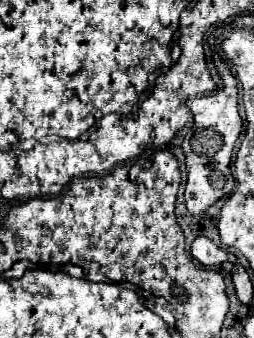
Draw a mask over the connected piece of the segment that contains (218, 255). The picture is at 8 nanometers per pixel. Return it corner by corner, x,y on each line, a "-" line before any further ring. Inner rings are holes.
207,236
195,238
195,242
191,244
191,254
193,254
193,258
197,258
205,266
219,266
223,262
237,262
233,252
217,246

